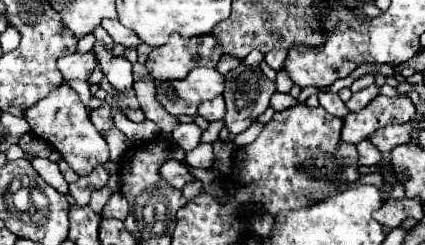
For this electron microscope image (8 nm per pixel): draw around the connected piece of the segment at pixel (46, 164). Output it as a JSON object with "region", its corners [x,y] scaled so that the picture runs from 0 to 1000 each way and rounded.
{"region":[[[75,649],[75,673],[80,673],[80,690],[104,722],[104,739],[108,739],[118,763],[127,763],[136,788],[146,788],[146,796],[160,796],[160,788],[165,788],[165,780],[160,780],[160,747],[155,747],[151,722],[141,714],[141,690],[136,690],[132,665],[122,665],[122,657],[113,657],[113,649]]]}

